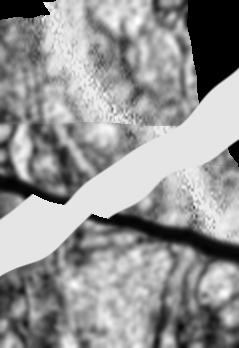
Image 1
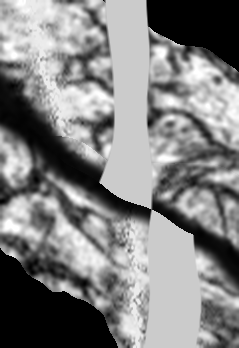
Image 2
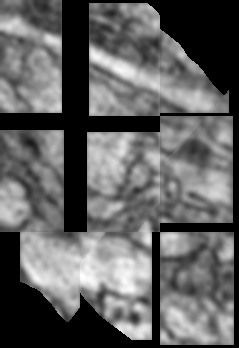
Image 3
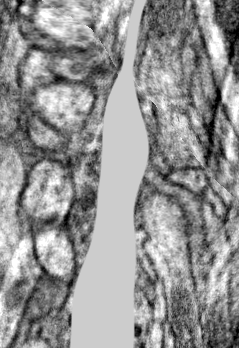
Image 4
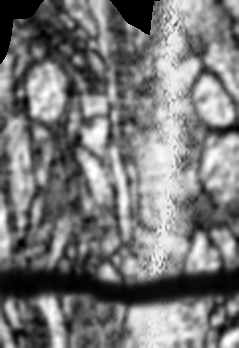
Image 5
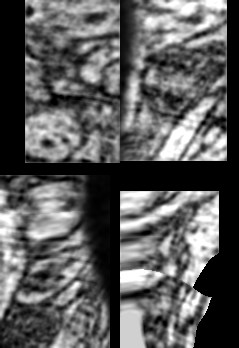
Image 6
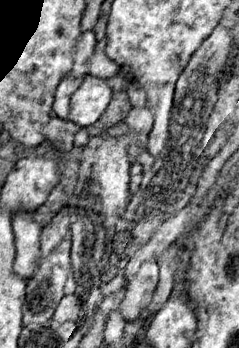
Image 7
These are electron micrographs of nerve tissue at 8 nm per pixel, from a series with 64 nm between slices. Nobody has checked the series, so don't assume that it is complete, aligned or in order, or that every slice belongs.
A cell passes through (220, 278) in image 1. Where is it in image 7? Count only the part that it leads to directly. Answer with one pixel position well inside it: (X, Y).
(87, 103)

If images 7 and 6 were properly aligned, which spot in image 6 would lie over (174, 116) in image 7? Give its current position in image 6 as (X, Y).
(145, 101)

